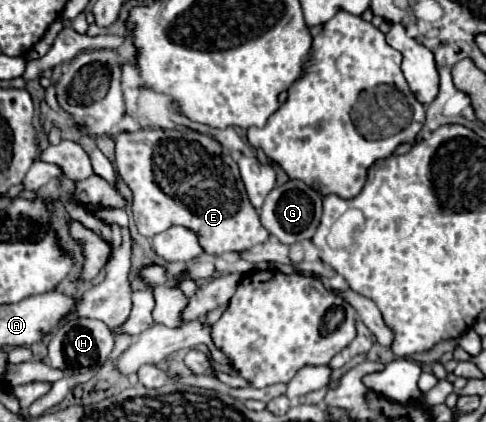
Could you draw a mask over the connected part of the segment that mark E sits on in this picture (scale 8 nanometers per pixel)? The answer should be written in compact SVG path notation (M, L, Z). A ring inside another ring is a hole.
M138 129L124 131L116 137L116 157L114 165L122 181L132 191L132 215L136 227L144 237L154 237L156 233L166 231L168 227L180 225L198 235L198 243L210 255L222 253L242 253L252 249L258 243L264 243L270 235L262 227L256 209L246 197L244 183L238 173L238 163L224 155L224 147L214 135L198 131L178 131L178 129Z

